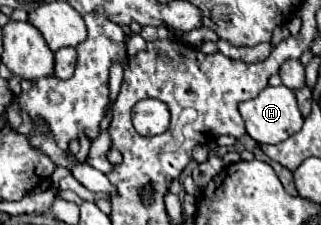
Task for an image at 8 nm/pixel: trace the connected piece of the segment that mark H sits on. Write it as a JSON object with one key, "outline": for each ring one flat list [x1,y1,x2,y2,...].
{"outline":[[284,84,266,86,256,98,240,102,238,110,240,110,242,118,244,118,248,136,254,138,258,144,264,144,264,142,266,144,278,144,278,142,290,138,292,134,296,134,302,128,302,122,304,122,300,110,298,110,294,92,290,88,286,88]]}

